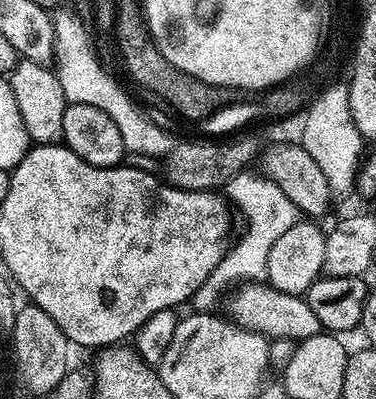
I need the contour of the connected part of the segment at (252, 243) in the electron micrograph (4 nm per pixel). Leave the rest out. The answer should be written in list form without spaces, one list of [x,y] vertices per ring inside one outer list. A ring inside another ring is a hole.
[[[251,172],[238,173],[236,177],[229,179],[229,183],[225,186],[226,200],[234,206],[237,213],[239,208],[239,213],[247,226],[244,227],[239,242],[237,237],[221,259],[221,263],[217,263],[209,279],[205,279],[202,287],[195,292],[193,305],[196,310],[214,310],[215,300],[222,295],[223,288],[230,281],[251,281],[254,277],[262,278],[267,272],[269,251],[273,251],[273,243],[277,243],[277,239],[281,239],[281,235],[285,235],[285,231],[289,231],[289,227],[293,227],[296,221],[300,220],[299,208],[289,199],[289,195],[285,195],[285,191],[281,191],[281,187],[270,176],[262,172],[259,172],[260,174]]]

